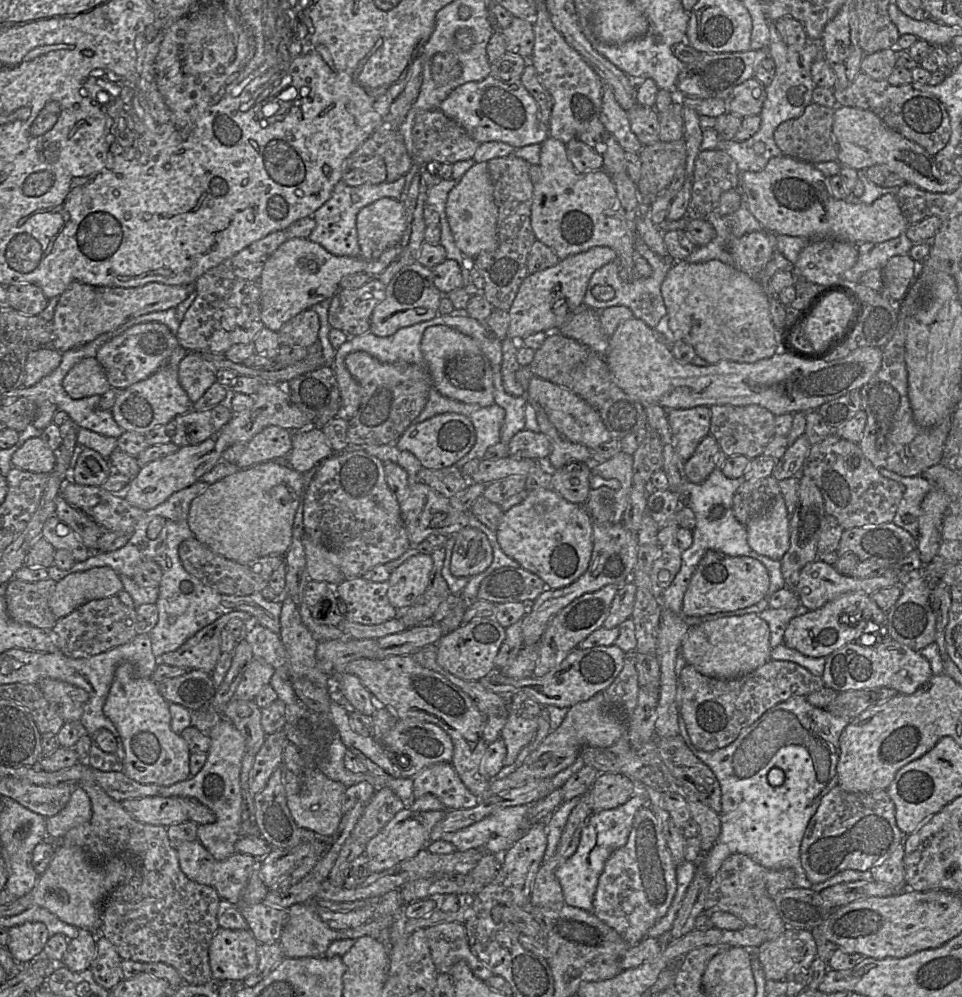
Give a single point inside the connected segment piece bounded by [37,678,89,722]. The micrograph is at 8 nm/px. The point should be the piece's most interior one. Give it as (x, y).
(70, 700)

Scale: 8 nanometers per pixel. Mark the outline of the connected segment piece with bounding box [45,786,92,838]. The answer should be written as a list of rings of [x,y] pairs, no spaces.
[[[73,786],[66,806],[56,815],[46,818],[46,832],[54,838],[63,838],[72,828],[88,822],[92,817],[91,800],[78,786]]]

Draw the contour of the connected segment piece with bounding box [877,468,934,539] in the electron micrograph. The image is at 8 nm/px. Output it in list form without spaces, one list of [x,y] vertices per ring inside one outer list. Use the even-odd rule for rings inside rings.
[[[885,468],[877,469],[882,476],[897,481],[905,486],[903,497],[892,522],[908,531],[917,539],[921,504],[925,495],[933,489],[934,485],[922,475],[904,477]],[[906,514],[912,516],[910,523],[905,523],[902,519],[903,515]]]

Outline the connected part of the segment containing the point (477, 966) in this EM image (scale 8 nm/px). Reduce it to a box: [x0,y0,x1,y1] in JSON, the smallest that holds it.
[426,922,494,981]

